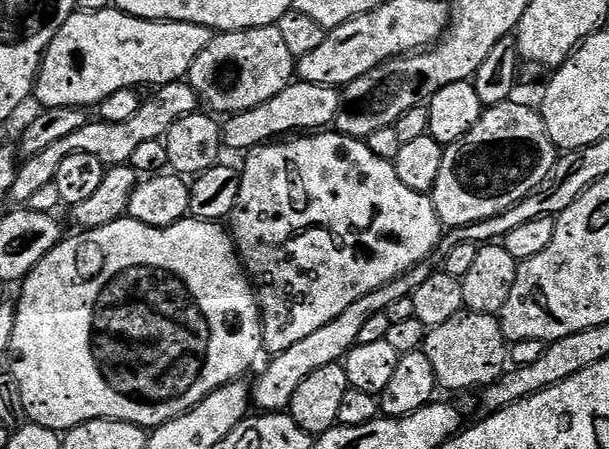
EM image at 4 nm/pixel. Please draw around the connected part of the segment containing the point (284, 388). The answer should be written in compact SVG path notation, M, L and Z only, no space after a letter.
M422 264L414 270L408 270L401 278L396 278L395 281L382 286L373 294L368 294L367 297L358 300L351 308L347 308L347 312L331 320L331 324L307 336L307 340L299 340L299 344L291 344L287 352L272 355L268 359L269 367L257 378L257 386L255 382L255 389L251 394L252 405L261 412L288 411L291 396L295 396L295 388L299 388L299 384L303 384L303 380L307 380L311 372L319 372L319 368L327 368L327 364L340 363L345 355L357 345L359 332L367 324L367 320L371 320L371 316L388 311L389 306L395 304L395 300L410 297L413 291L419 288L419 284L423 284L423 280L427 280L434 272L434 267L429 264Z

